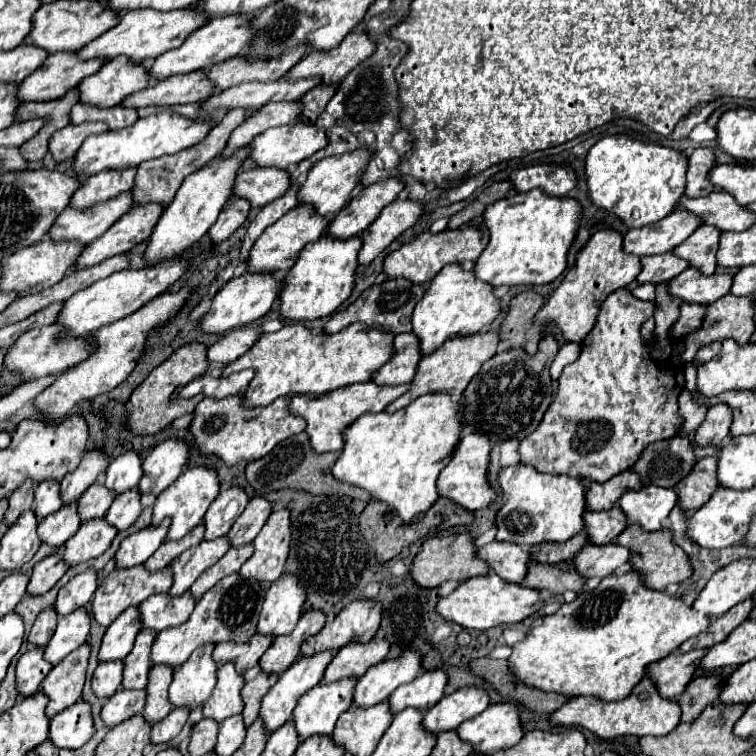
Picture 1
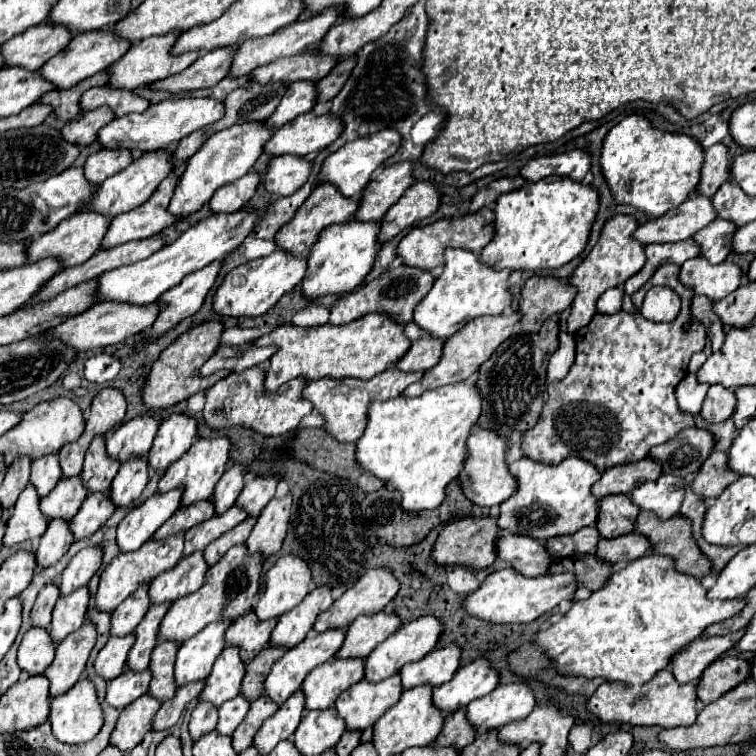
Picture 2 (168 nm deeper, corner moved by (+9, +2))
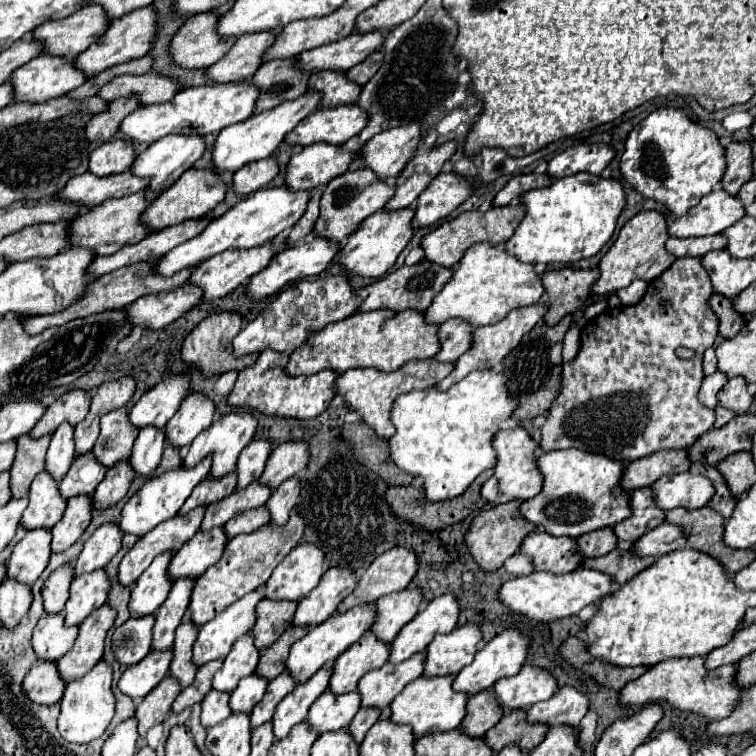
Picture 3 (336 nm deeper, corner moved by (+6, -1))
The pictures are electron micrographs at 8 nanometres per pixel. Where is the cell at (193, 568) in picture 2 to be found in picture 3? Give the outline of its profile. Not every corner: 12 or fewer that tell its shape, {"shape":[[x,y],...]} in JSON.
{"shape":[[221,530],[195,534],[171,560],[169,580],[199,578],[227,540]]}

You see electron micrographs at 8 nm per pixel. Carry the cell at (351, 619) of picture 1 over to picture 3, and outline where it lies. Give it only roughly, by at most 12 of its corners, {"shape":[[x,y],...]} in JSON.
{"shape":[[407,548],[387,550],[339,604],[345,614],[405,590],[417,572]]}

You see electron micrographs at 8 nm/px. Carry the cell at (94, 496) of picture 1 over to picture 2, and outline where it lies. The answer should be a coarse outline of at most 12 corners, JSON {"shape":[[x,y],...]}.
{"shape":[[94,437],[80,475],[90,493],[108,491],[120,467]]}

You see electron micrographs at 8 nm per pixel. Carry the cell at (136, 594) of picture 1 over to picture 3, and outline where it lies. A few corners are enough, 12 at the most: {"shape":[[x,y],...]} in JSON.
{"shape":[[171,518],[123,556],[117,580],[133,586],[163,552],[179,552],[203,520]]}

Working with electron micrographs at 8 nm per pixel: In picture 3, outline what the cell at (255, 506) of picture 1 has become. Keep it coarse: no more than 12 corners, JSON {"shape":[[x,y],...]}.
{"shape":[[307,444],[277,446],[259,478],[271,492],[305,468]]}

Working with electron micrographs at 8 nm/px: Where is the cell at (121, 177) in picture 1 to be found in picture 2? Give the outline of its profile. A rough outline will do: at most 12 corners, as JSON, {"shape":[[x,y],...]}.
{"shape":[[96,151],[84,163],[90,183],[120,173],[130,151]]}

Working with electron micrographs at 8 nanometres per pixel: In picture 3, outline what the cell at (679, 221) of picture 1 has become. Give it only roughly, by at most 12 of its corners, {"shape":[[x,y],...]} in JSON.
{"shape":[[721,188],[669,224],[669,236],[719,234],[745,216]]}

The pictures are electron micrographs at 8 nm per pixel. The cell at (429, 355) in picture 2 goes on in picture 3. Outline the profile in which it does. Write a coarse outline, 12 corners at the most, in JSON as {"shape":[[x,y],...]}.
{"shape":[[439,326],[437,362],[455,362],[471,346],[471,326]]}

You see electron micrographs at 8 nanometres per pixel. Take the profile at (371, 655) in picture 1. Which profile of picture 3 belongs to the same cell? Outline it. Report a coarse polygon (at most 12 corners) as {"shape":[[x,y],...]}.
{"shape":[[401,590],[375,602],[371,632],[393,642],[419,612],[421,592]]}

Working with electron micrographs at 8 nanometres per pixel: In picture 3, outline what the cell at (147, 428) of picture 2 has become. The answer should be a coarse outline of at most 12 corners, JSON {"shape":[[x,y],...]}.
{"shape":[[189,376],[165,378],[129,414],[131,426],[163,430]]}

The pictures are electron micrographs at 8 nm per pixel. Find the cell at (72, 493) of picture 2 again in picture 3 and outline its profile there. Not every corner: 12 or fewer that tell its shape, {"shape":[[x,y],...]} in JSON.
{"shape":[[91,452],[75,458],[59,482],[65,500],[93,494],[105,466]]}

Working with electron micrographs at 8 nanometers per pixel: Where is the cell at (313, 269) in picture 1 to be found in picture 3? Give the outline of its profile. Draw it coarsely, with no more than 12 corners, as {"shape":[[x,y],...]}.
{"shape":[[411,208],[365,218],[337,252],[351,276],[381,278],[413,236]]}

